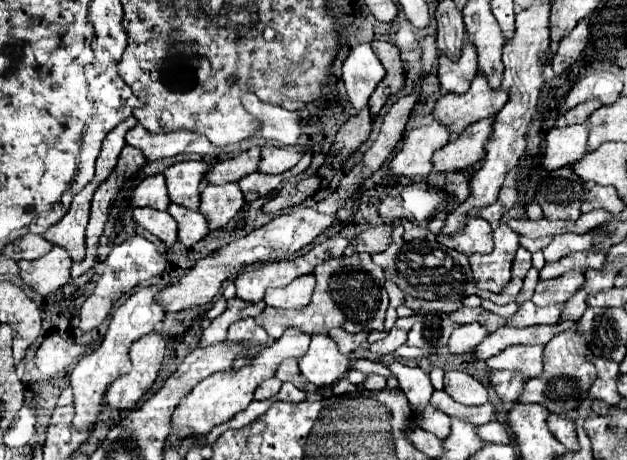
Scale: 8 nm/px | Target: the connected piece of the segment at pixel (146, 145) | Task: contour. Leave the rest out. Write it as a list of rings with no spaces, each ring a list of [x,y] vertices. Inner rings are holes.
[[[136,124],[128,134],[126,142],[134,148],[140,148],[148,160],[168,158],[176,154],[200,154],[200,156],[220,156],[222,152],[234,152],[240,144],[230,144],[224,148],[214,146],[206,136],[196,134],[194,130],[174,130],[166,134],[146,132],[140,124]]]

